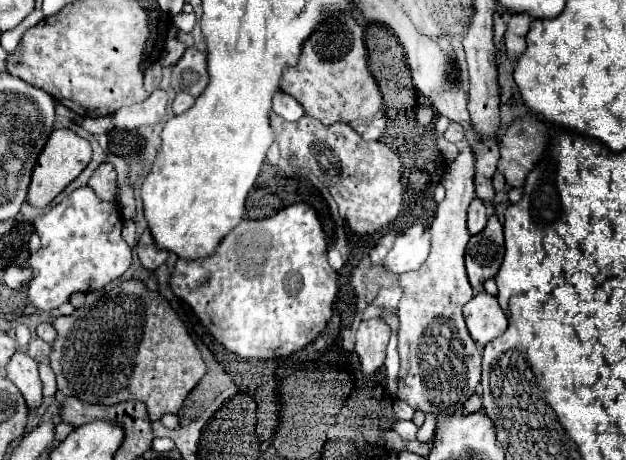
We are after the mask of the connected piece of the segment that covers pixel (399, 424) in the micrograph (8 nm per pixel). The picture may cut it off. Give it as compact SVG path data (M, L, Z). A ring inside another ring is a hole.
M396 420L392 424L392 430L396 434L400 434L404 440L416 440L416 436L418 436L418 426L412 420Z

